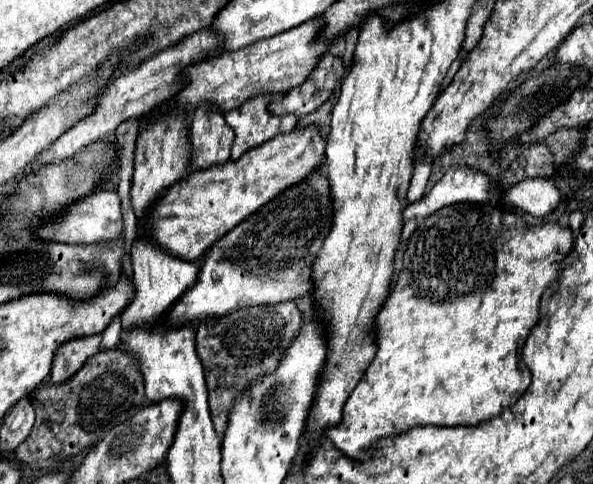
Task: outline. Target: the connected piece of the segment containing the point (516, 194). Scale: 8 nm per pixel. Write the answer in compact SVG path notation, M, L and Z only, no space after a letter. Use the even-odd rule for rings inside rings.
M534 177L508 187L508 191L504 191L504 203L534 217L544 217L550 215L562 203L562 195L554 179Z

